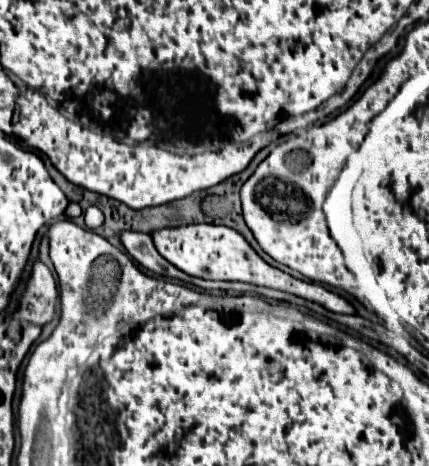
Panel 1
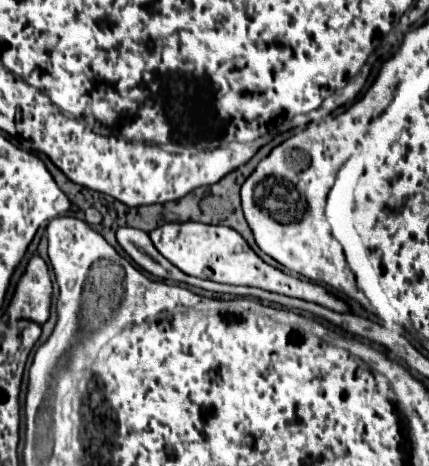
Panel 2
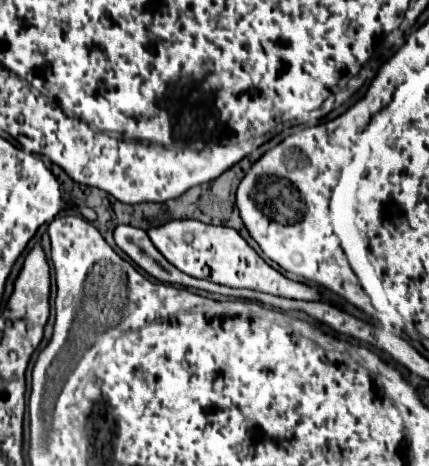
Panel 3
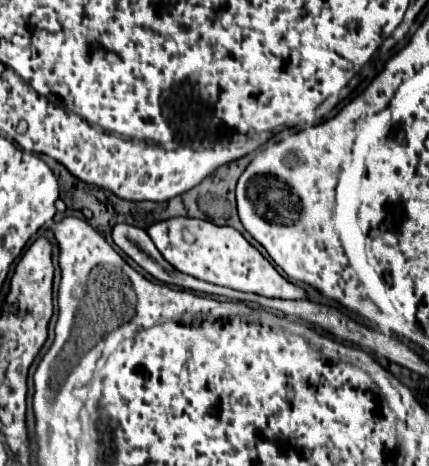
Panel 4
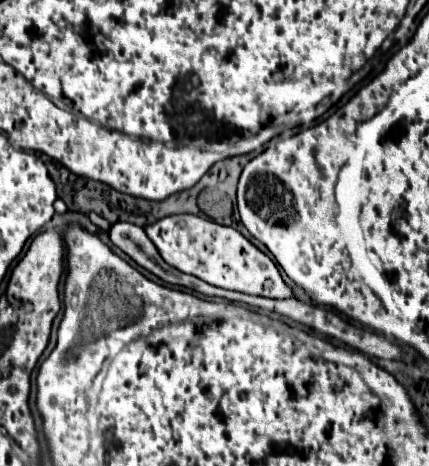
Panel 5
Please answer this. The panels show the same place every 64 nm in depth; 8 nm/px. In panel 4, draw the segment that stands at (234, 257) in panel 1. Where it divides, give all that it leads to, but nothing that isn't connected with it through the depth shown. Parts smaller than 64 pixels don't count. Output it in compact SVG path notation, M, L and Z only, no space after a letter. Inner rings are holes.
M172 218L168 222L152 224L148 228L148 236L174 268L188 276L196 276L198 280L270 298L306 298L304 288L282 278L278 270L238 230L230 226L216 226L208 220L196 218Z

